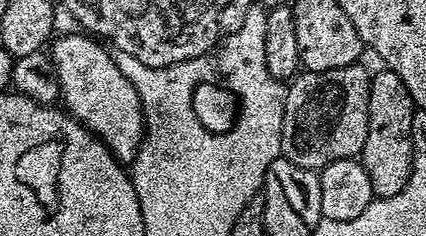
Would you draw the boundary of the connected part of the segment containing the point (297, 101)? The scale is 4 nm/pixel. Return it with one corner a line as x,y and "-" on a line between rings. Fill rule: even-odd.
355,63
348,67
336,67
332,71
320,71
319,73
311,73
302,71
297,74
289,82
286,90
286,106
284,107
284,123
282,124
282,152
281,156
286,160
296,163
296,167
304,167
305,169
313,169
320,171
328,163
332,163
336,159
348,159
349,157
357,158
364,147
364,139
368,139
368,91
370,90
371,74
366,73
366,69
362,63

